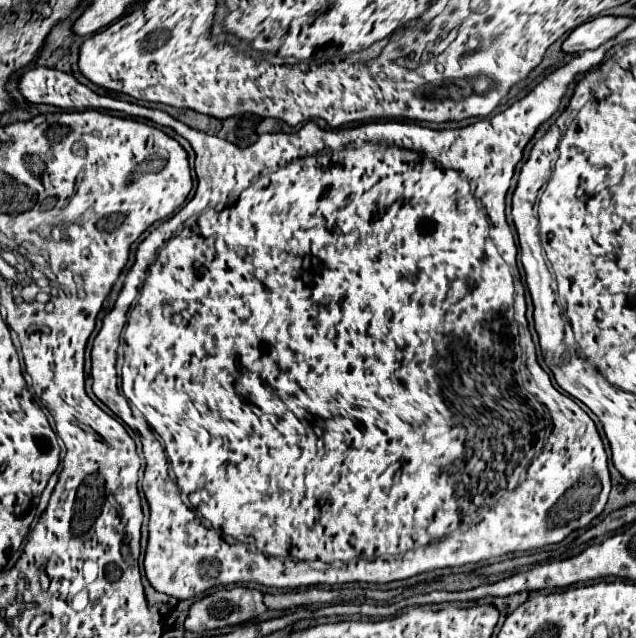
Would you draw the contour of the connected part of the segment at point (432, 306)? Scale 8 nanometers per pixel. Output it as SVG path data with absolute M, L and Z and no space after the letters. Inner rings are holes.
M614 41L602 45L600 49L576 55L570 63L552 71L526 97L512 103L504 113L480 119L466 127L436 131L416 123L381 120L346 129L322 129L320 125L310 121L296 133L264 133L254 145L246 149L236 147L226 139L192 129L186 123L170 117L166 111L98 95L64 71L34 67L20 77L20 91L32 103L46 103L76 111L108 109L126 113L130 117L144 117L158 125L172 127L178 135L188 139L192 149L196 151L194 165L198 189L194 199L188 201L172 219L154 227L150 235L140 243L135 264L129 269L118 300L104 317L102 329L92 345L94 395L130 429L134 429L142 441L146 459L142 489L150 505L150 539L144 557L144 571L156 591L176 599L194 599L208 589L228 587L236 583L260 583L266 587L286 589L308 585L345 585L360 581L372 585L388 583L442 567L460 567L466 563L502 557L514 551L532 551L544 545L560 543L572 531L586 527L604 511L610 493L610 473L608 457L594 421L568 395L562 395L552 385L548 373L540 365L526 367L529 381L527 387L524 387L520 377L522 347L518 343L518 325L528 327L528 323L524 285L520 281L516 262L517 246L504 217L504 197L510 189L514 167L522 159L526 143L534 137L536 129L560 109L560 101L572 79L578 73L596 67L612 45ZM125 325L122 365L124 393L120 393L116 351ZM124 395L134 407L138 407L148 423L144 421L144 417L134 417L128 401L124 401ZM148 425L162 437L168 455L164 453L162 443L156 441L156 435L152 433L152 429L148 429ZM168 457L178 483L168 475ZM182 493L190 499L190 505L182 503ZM302 561L340 561L344 565L316 567L302 565Z

